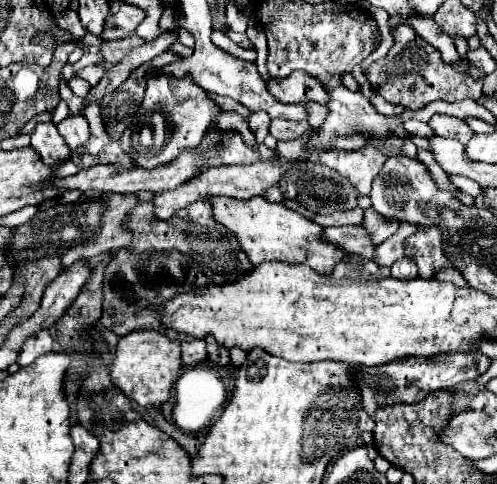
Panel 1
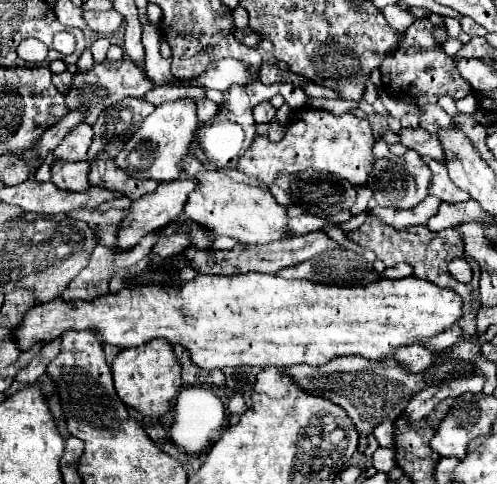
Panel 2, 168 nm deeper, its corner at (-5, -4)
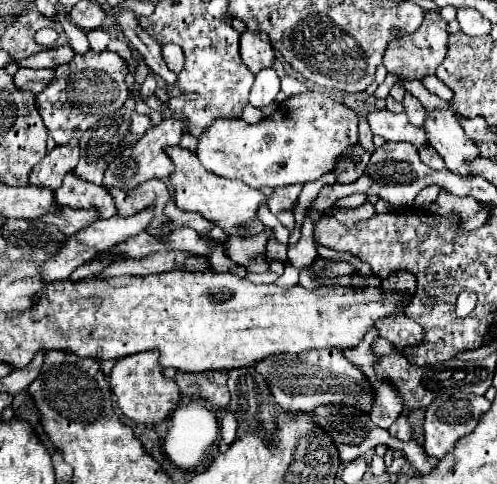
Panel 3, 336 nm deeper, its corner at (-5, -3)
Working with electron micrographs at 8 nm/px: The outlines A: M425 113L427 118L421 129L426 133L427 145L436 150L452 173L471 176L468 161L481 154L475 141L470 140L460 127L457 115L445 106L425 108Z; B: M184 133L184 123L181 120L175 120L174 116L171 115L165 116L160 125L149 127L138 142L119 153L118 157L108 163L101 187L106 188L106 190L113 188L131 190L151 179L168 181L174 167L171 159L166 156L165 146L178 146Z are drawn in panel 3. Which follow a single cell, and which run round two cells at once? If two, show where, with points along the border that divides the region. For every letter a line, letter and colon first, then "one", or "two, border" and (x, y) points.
A: one
B: one

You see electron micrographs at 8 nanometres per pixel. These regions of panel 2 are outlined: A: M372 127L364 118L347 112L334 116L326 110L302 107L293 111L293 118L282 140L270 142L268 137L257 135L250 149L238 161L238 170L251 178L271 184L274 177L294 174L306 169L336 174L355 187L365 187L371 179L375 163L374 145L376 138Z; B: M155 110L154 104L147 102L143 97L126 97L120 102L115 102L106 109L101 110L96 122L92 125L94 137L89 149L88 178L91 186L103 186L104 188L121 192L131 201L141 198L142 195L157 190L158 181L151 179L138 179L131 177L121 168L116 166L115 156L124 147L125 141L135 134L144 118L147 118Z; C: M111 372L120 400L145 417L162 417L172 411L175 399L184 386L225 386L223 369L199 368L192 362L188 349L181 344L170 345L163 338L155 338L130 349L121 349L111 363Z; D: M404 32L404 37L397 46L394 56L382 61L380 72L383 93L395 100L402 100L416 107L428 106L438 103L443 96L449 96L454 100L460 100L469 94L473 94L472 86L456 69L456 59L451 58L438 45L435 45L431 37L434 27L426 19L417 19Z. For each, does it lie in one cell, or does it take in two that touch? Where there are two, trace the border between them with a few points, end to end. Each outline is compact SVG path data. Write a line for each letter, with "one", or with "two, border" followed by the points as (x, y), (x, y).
A: one
B: two, border (114, 158), (107, 152), (100, 151), (90, 163)
C: two, border (173, 345), (174, 353), (181, 364), (180, 378), (184, 385)
D: one

